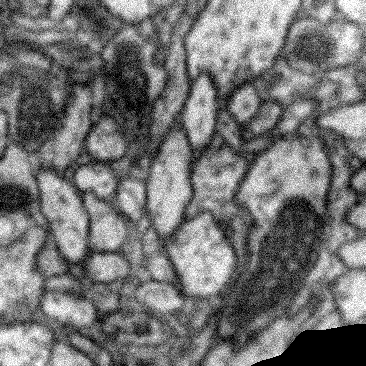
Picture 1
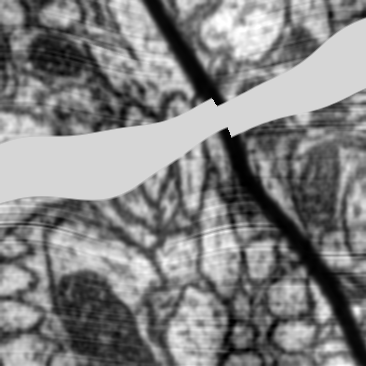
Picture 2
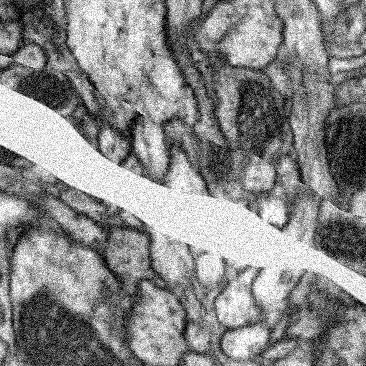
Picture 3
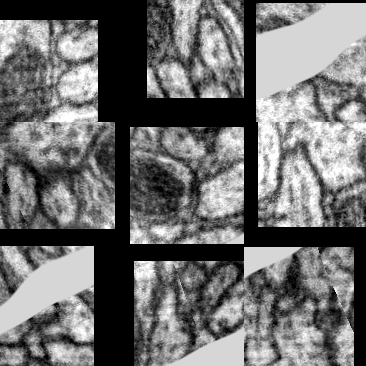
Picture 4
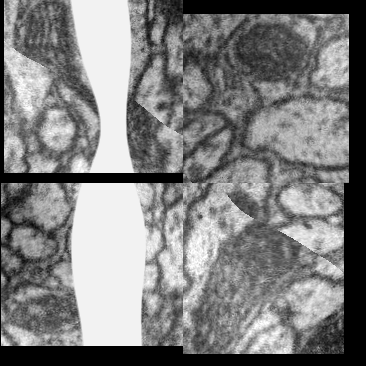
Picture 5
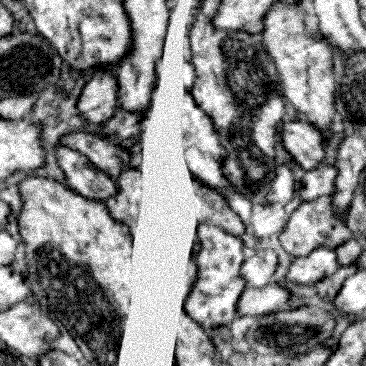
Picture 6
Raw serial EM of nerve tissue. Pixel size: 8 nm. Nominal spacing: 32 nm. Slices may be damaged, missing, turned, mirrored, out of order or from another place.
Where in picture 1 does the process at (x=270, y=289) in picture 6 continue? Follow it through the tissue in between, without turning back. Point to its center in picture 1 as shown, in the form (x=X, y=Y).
(x=163, y=298)

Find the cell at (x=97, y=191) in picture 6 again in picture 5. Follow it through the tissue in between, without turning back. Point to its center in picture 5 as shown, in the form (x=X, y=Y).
(x=206, y=161)

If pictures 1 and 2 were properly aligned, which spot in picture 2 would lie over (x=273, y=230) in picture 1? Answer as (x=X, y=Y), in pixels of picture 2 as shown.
(x=117, y=303)

